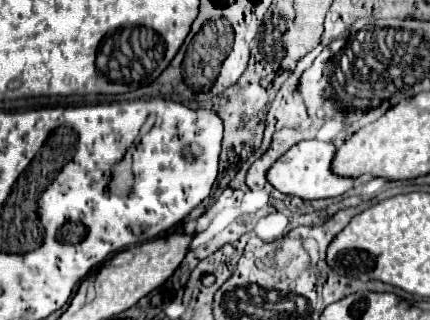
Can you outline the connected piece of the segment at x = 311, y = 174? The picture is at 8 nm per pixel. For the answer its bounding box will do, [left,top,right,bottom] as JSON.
[267,140,353,200]

